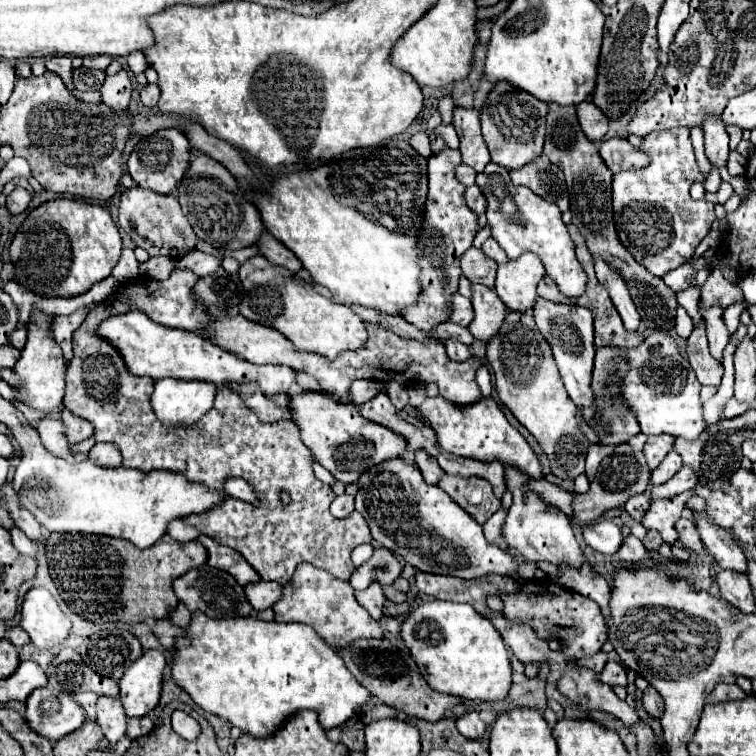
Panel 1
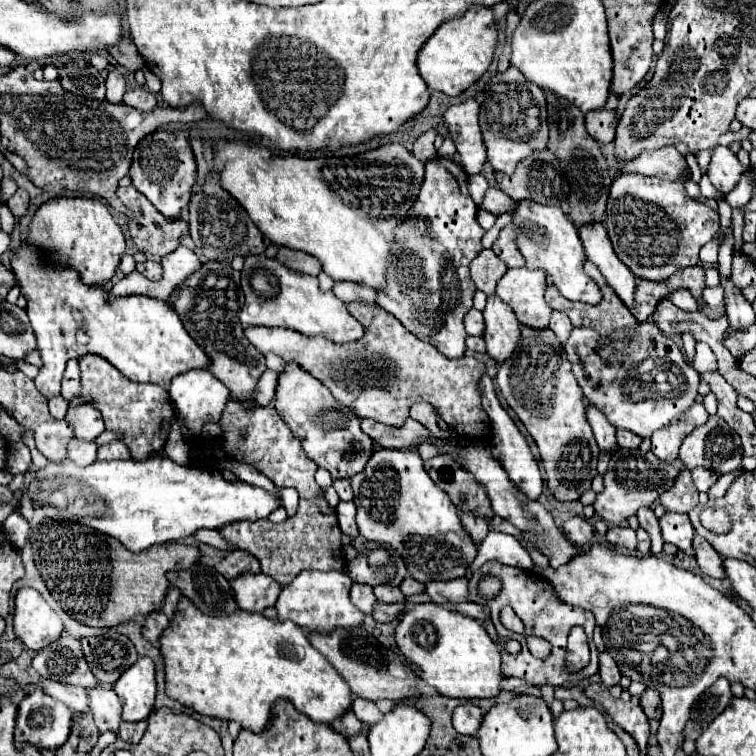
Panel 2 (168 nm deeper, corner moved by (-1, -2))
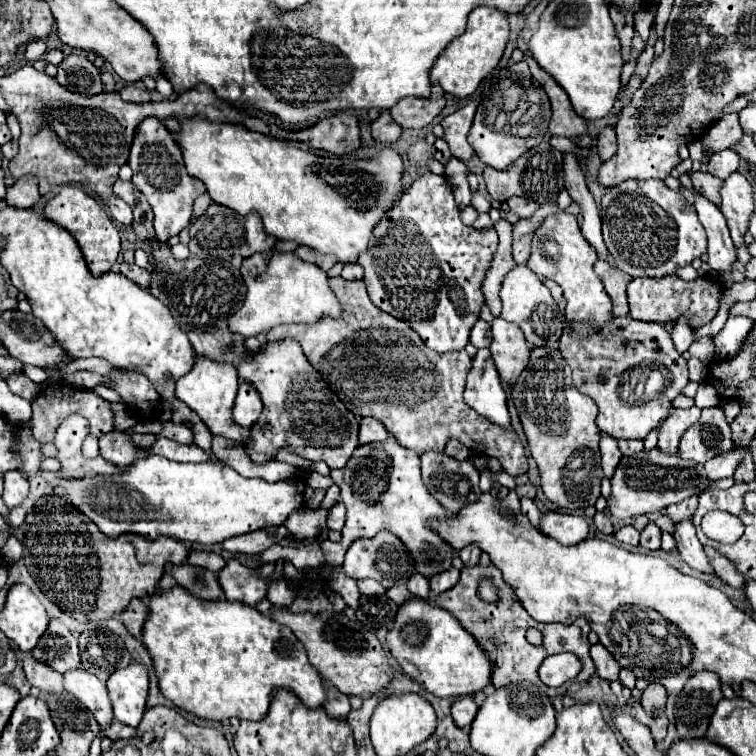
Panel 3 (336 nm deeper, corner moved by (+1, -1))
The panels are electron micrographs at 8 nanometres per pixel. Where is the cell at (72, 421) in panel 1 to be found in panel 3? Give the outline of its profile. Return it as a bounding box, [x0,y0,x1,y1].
[30,384,114,442]

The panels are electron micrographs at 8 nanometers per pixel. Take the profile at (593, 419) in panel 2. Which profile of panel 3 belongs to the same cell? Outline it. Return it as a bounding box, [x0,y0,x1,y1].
[600,432,620,478]

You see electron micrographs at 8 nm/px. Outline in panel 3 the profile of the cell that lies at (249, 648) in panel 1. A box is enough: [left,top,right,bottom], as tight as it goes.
[142,586,328,722]

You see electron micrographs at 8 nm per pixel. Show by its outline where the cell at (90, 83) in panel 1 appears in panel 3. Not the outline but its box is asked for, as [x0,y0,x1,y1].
[56,54,104,96]

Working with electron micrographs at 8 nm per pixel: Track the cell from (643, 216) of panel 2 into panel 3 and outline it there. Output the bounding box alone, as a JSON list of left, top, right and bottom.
[600,180,706,278]

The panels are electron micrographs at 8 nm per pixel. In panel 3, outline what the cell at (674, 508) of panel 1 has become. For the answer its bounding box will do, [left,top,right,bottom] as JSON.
[674,520,712,572]

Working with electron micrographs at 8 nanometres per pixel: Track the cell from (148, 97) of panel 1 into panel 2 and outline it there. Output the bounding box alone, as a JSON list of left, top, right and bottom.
[124,87,156,111]

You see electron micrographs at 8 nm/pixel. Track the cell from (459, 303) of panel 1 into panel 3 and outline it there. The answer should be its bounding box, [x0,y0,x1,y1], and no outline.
[470,320,492,348]

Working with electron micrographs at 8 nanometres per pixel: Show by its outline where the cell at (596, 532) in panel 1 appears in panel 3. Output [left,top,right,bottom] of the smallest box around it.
[542,512,588,546]

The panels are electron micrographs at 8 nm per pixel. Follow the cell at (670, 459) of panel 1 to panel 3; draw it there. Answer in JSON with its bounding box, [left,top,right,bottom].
[666,496,698,522]

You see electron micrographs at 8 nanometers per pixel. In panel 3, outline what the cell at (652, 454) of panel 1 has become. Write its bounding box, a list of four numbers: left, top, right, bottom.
[658,406,700,454]

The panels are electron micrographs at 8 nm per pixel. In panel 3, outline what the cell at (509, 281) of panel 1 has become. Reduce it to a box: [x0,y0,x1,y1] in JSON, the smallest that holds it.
[500,266,564,346]

